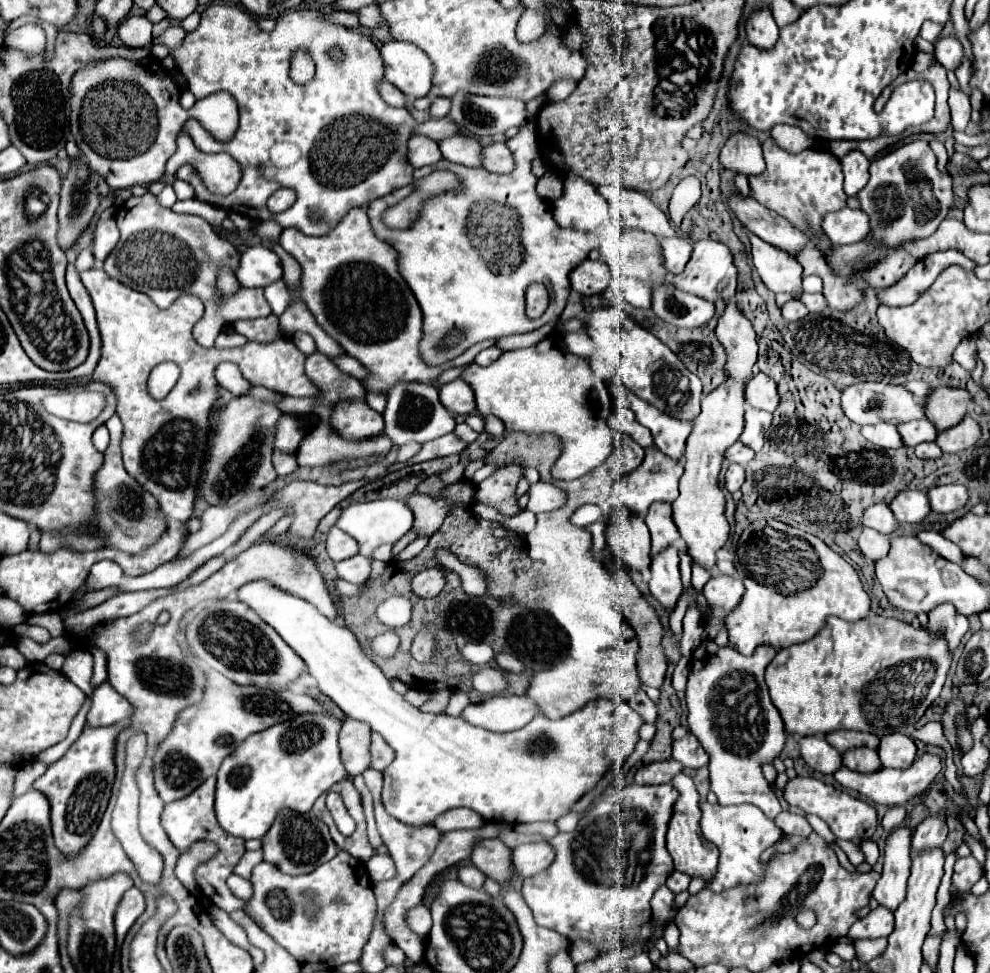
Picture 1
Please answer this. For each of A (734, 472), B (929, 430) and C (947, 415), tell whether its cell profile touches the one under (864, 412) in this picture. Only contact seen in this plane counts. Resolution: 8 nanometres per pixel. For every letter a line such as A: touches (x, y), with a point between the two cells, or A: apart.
A: apart
B: touches (914, 420)
C: touches (926, 408)

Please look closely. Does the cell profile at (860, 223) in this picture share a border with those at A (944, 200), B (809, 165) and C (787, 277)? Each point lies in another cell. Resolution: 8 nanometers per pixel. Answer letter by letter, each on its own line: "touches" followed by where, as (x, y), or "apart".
A: touches (869, 222)
B: touches (826, 214)
C: apart

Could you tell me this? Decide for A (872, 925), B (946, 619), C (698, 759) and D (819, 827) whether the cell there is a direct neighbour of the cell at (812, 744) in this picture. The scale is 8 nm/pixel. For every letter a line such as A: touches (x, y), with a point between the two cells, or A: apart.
A: apart
B: apart
C: apart
D: apart

